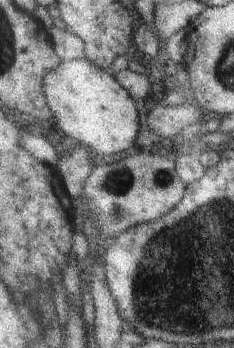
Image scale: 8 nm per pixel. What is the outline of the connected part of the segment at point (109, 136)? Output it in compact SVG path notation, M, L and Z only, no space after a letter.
M87 56L63 61L60 67L47 75L45 91L63 134L107 156L129 151L135 145L141 131L137 100L115 74Z

